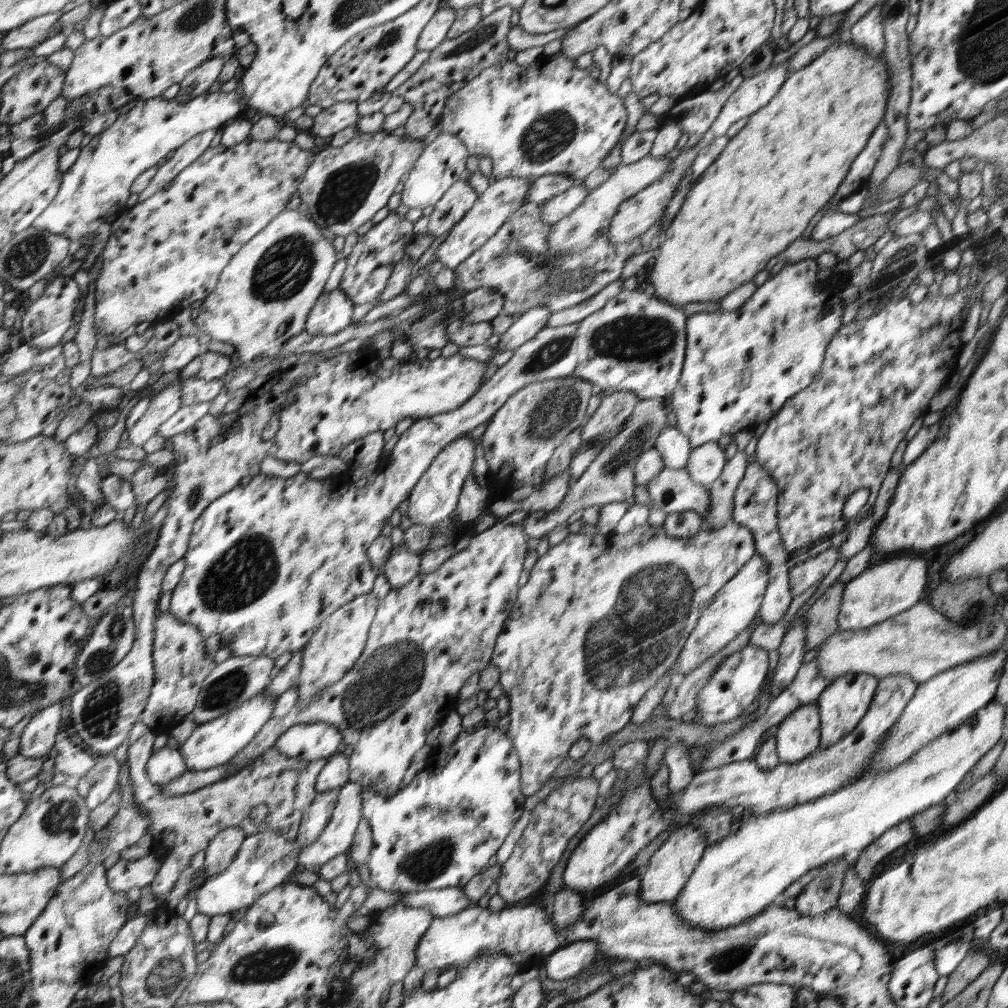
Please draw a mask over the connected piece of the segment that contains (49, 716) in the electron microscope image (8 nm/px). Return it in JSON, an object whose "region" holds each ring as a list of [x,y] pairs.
{"region":[[[54,704],[38,713],[27,725],[21,736],[22,752],[26,758],[45,757],[57,746],[61,734],[64,706]]]}

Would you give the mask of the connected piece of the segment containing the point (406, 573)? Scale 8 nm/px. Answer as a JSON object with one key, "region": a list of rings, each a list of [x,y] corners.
{"region":[[[403,541],[391,551],[389,559],[384,563],[384,576],[392,589],[402,588],[420,574],[420,559],[421,556],[410,552]]]}

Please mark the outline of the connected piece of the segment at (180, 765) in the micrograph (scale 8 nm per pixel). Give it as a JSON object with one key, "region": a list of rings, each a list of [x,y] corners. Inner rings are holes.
{"region":[[[173,744],[156,750],[148,763],[150,780],[158,785],[176,781],[189,772],[186,763],[184,749],[177,749]]]}

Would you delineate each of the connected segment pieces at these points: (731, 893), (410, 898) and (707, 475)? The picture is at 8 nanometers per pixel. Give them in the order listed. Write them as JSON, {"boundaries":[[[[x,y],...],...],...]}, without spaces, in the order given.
{"boundaries":[[[[994,701],[990,703],[984,710],[979,711],[976,715],[966,720],[962,726],[956,728],[954,731],[950,731],[945,735],[942,735],[938,739],[934,739],[926,747],[922,747],[920,751],[916,752],[908,763],[902,763],[900,767],[894,769],[892,772],[882,772],[881,775],[866,776],[858,782],[849,784],[848,786],[831,792],[829,795],[819,796],[817,799],[811,800],[808,803],[800,804],[800,806],[786,809],[783,811],[773,811],[772,813],[765,813],[764,815],[752,815],[746,823],[742,823],[742,826],[738,829],[737,833],[730,833],[726,835],[722,840],[716,844],[710,845],[705,850],[704,858],[697,864],[696,870],[690,876],[690,879],[682,888],[680,894],[672,902],[674,908],[677,909],[677,914],[684,919],[691,927],[696,927],[698,930],[703,931],[720,931],[726,927],[736,927],[746,920],[756,919],[758,915],[768,909],[773,903],[775,896],[782,894],[786,891],[790,884],[796,882],[801,876],[808,874],[813,868],[819,868],[830,859],[837,859],[839,856],[849,854],[851,851],[862,851],[869,846],[870,843],[876,842],[880,836],[884,835],[889,828],[896,826],[900,822],[904,822],[912,815],[916,815],[917,812],[926,811],[928,808],[933,807],[938,803],[942,803],[943,800],[962,782],[965,781],[965,777],[969,775],[969,772],[977,767],[977,764],[988,754],[1002,736],[1002,732],[1005,729],[1005,714],[1004,706],[1000,702]]],[[[446,887],[422,892],[401,892],[404,896],[399,901],[405,905],[422,908],[434,914],[434,918],[450,917],[474,902],[464,894],[462,887]]],[[[714,441],[693,448],[686,466],[690,478],[695,483],[708,487],[724,470],[727,463],[724,452]]]]}

